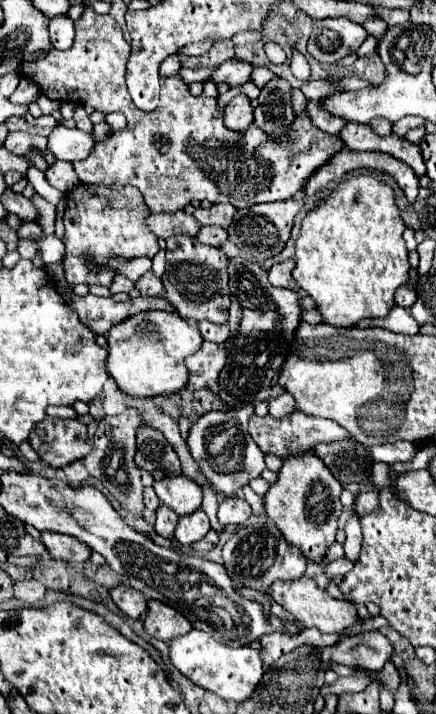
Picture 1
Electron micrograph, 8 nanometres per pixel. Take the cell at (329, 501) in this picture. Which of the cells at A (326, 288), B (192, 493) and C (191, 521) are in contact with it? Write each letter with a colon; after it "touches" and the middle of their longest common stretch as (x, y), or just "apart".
A: apart
B: apart
C: apart

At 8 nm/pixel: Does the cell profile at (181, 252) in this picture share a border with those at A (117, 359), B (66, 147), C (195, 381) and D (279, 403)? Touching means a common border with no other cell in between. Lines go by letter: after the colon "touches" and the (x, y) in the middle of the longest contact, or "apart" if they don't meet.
A: touches (183, 318)
B: apart
C: apart
D: apart

